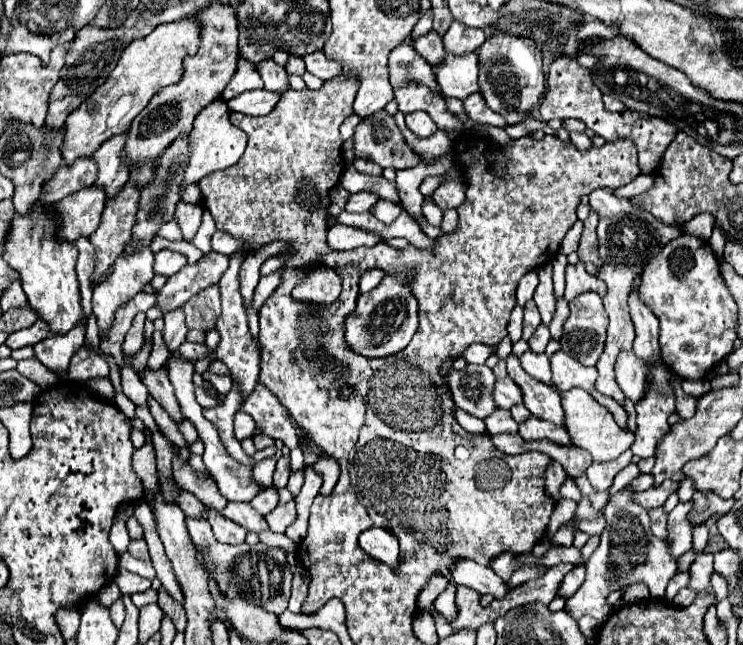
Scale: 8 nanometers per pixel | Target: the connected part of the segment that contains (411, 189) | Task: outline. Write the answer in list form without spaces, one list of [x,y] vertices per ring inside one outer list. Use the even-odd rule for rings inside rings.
[[[444,156],[438,162],[432,162],[432,166],[420,162],[418,166],[410,168],[410,170],[402,170],[396,174],[396,186],[398,186],[400,202],[404,204],[410,218],[414,218],[416,222],[418,222],[418,216],[422,216],[422,202],[424,202],[424,196],[418,192],[420,182],[426,176],[444,174],[448,170],[448,166],[450,166],[450,160]]]

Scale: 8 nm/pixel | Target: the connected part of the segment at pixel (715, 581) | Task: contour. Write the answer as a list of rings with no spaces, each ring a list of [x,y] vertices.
[[[712,574],[710,584],[712,584],[712,594],[714,594],[716,602],[726,598],[726,582],[724,582],[724,578],[720,574]]]

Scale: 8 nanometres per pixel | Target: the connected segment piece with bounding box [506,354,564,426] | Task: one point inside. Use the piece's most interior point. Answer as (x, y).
(544, 403)

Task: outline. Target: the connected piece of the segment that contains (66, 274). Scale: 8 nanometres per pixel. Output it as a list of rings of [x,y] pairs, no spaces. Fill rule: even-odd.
[[[36,202],[30,208],[30,214],[14,214],[14,218],[10,220],[10,234],[6,234],[4,258],[12,268],[18,270],[30,306],[50,324],[52,332],[64,334],[76,322],[84,322],[84,316],[80,308],[80,290],[74,272],[78,248],[72,242],[60,238],[58,230],[58,214],[54,214],[50,206]]]

